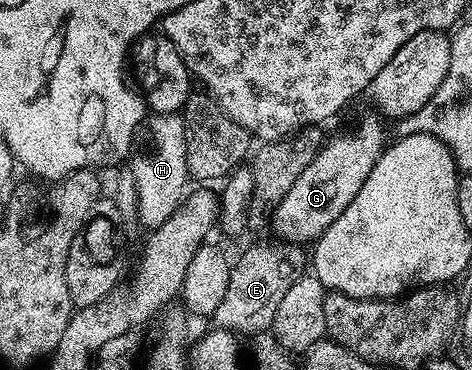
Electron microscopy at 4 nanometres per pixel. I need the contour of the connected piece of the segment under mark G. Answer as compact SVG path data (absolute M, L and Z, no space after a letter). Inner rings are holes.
M368 113L354 124L353 130L346 132L345 138L330 137L315 160L303 168L299 180L295 180L287 196L279 200L279 208L275 208L271 223L271 230L277 233L274 235L278 239L298 244L316 243L321 234L327 232L339 216L343 216L343 208L351 204L359 188L363 188L363 180L367 180L371 168L375 168L387 145L386 123L376 113Z

